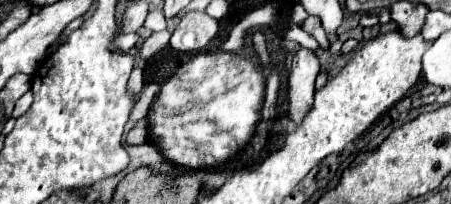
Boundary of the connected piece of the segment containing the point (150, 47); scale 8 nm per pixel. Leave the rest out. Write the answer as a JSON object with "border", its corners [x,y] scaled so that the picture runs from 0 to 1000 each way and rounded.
{"border":[[[350,152],[350,162],[337,162],[337,172],[319,201],[319,221],[310,230],[310,279],[315,279],[315,289],[337,279],[341,260],[359,250],[359,240],[373,221],[373,201],[377,201],[377,162],[373,162],[373,152]]]}

